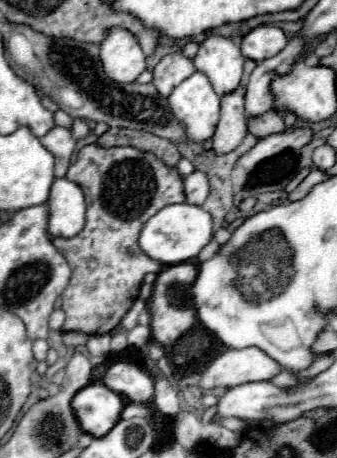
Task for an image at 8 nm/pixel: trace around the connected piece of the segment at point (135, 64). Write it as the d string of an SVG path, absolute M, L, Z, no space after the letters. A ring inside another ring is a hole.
M111 27L101 41L101 61L109 79L133 83L145 71L145 55L135 35L123 27Z

